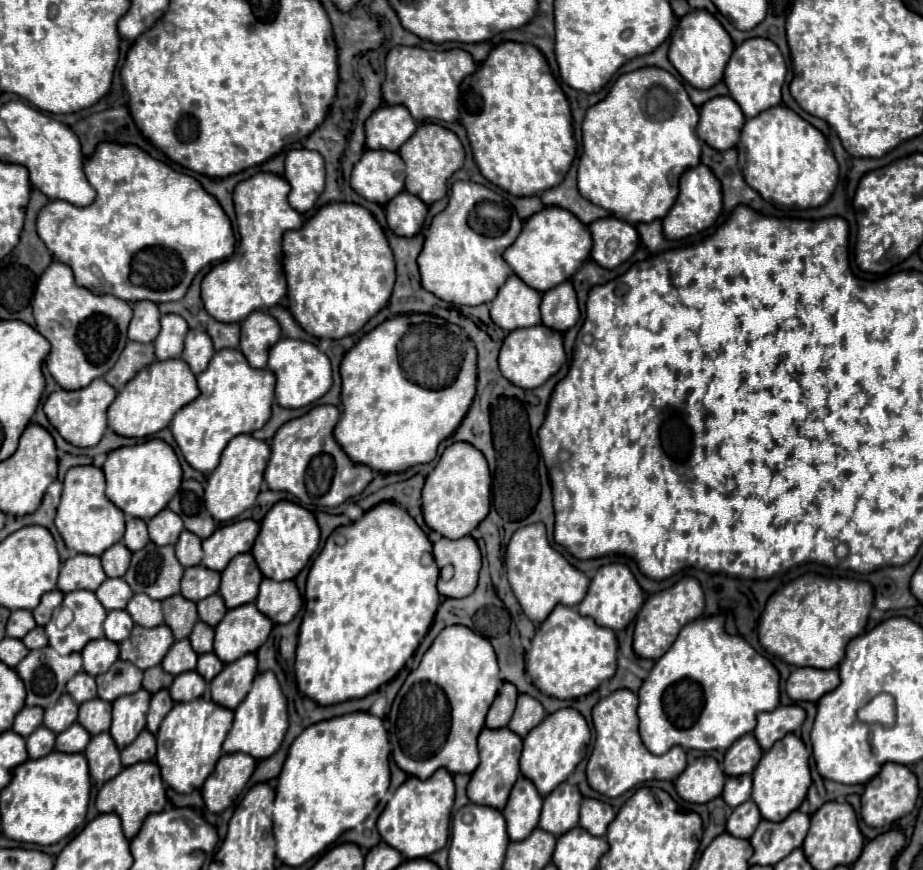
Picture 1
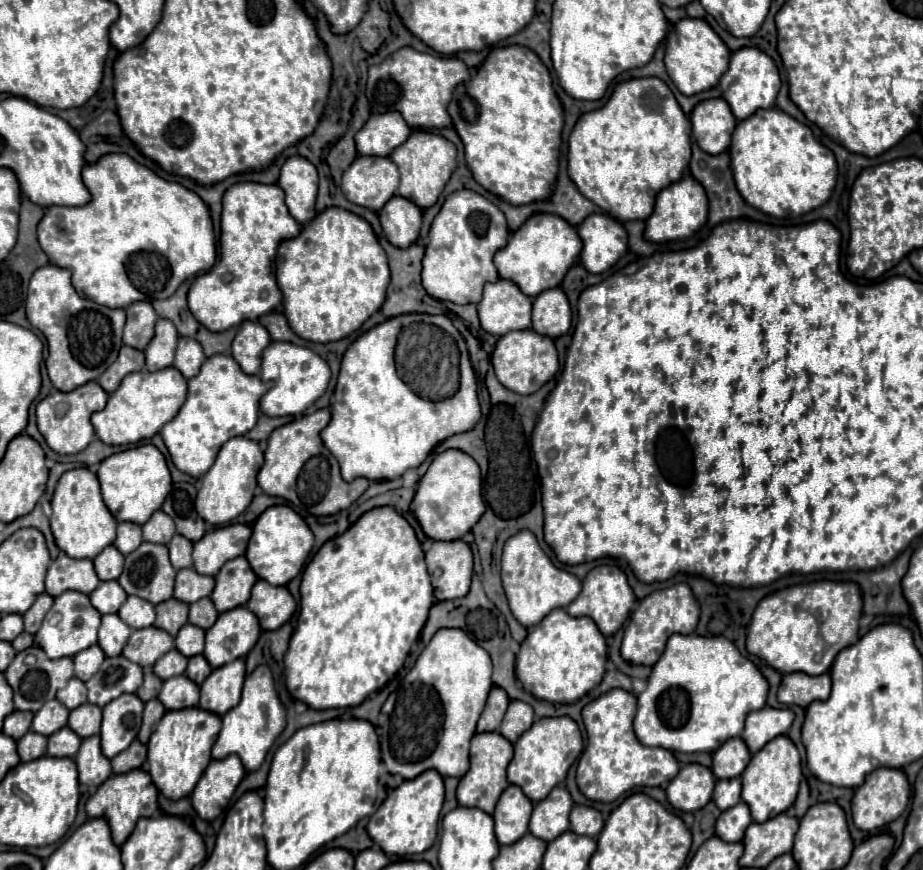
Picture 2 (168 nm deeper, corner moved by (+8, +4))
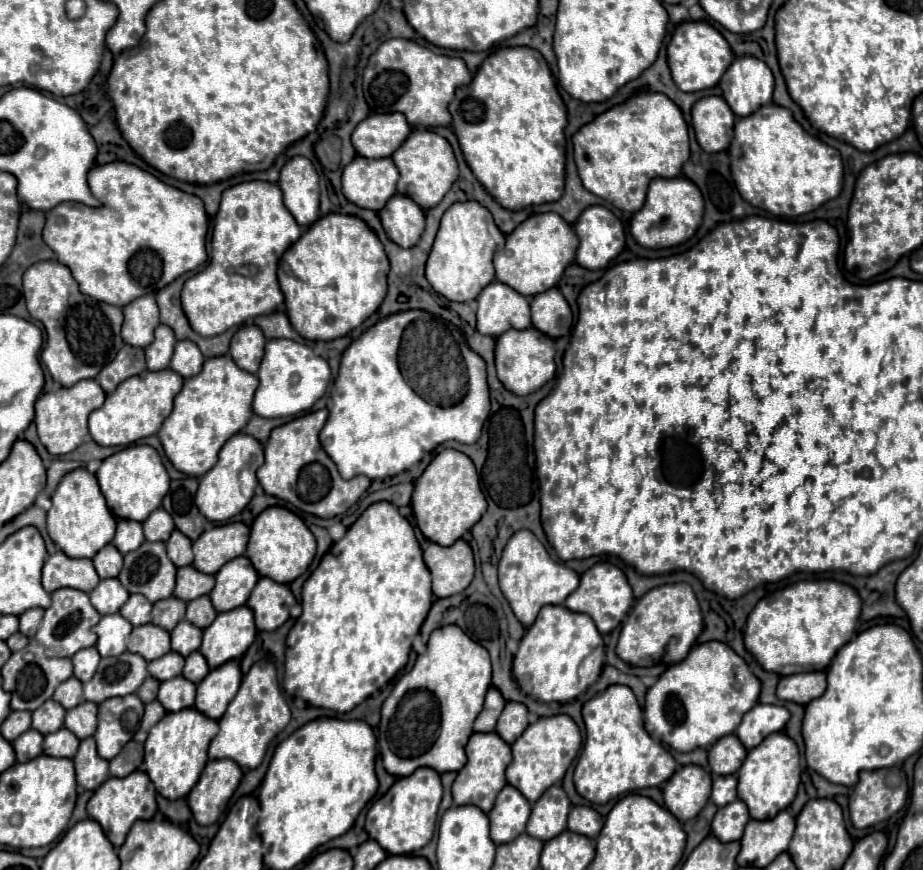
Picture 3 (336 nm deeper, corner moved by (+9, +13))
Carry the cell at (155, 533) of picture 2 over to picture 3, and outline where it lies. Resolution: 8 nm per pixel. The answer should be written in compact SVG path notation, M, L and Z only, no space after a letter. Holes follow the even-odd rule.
M164 508L154 510L144 522L144 536L148 542L166 542L172 530L174 530L174 520Z

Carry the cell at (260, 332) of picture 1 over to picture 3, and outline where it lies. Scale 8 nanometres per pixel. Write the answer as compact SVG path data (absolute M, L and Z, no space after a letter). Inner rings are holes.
M248 324L248 326L242 326L234 336L232 336L232 342L230 342L230 358L238 364L238 368L250 372L250 374L256 374L258 372L258 366L262 362L262 352L264 352L264 334L258 326L254 324Z

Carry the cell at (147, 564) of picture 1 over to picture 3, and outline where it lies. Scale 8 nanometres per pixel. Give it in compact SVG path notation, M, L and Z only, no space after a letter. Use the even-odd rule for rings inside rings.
M144 542L138 550L124 556L124 568L118 580L130 594L142 594L150 602L158 602L172 596L176 566L162 542Z

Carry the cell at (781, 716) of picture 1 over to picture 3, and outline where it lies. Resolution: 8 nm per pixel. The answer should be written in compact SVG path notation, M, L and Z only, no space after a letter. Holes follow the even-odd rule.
M756 704L742 718L740 726L736 728L736 736L744 744L744 748L750 750L756 748L766 736L780 732L788 720L790 720L790 712L784 706Z

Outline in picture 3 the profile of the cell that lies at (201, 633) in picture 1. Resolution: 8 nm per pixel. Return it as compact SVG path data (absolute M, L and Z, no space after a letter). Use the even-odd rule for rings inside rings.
M182 620L174 630L172 630L172 650L178 652L180 656L188 656L196 652L202 644L202 630L194 628L194 624Z

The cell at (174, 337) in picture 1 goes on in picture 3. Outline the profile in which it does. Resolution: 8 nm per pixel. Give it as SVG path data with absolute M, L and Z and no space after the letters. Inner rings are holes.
M160 324L154 332L154 342L146 348L146 364L150 372L158 372L158 370L166 370L174 352L174 332L170 332L170 328L166 328L164 324Z

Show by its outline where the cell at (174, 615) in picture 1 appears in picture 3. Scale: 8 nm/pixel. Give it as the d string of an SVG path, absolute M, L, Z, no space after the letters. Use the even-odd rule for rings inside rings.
M172 596L172 598L160 600L158 604L154 604L152 624L172 632L176 628L176 624L184 620L184 614L186 614L186 602L182 602L176 596Z

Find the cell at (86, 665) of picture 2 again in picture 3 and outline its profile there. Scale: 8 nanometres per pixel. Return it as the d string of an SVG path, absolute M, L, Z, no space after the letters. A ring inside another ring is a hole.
M84 648L82 652L76 652L72 656L72 664L74 664L74 676L80 680L80 682L88 682L96 668L98 668L98 662L100 662L100 654L96 648Z

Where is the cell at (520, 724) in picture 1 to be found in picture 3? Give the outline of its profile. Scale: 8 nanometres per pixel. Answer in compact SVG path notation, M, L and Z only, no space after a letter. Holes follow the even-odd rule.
M508 702L502 716L498 718L496 732L504 742L514 744L514 740L526 730L526 726L528 726L528 710L526 710L526 706L518 704L518 702Z

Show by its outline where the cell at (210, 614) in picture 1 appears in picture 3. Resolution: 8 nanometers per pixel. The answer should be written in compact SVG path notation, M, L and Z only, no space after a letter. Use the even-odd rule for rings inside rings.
M200 596L198 600L192 600L188 602L188 608L186 608L186 620L198 628L208 628L216 618L216 610L214 606L210 604L210 598L208 596Z

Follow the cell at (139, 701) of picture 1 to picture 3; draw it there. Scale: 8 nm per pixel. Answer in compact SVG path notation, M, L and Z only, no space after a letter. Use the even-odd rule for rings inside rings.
M136 694L102 702L98 706L98 730L94 734L98 756L112 760L136 734L142 714L144 704Z

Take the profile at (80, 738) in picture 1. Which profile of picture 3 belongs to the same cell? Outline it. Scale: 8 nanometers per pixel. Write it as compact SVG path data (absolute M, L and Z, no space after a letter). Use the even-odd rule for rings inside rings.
M60 728L58 732L44 736L44 754L54 758L74 758L80 740L68 730Z

